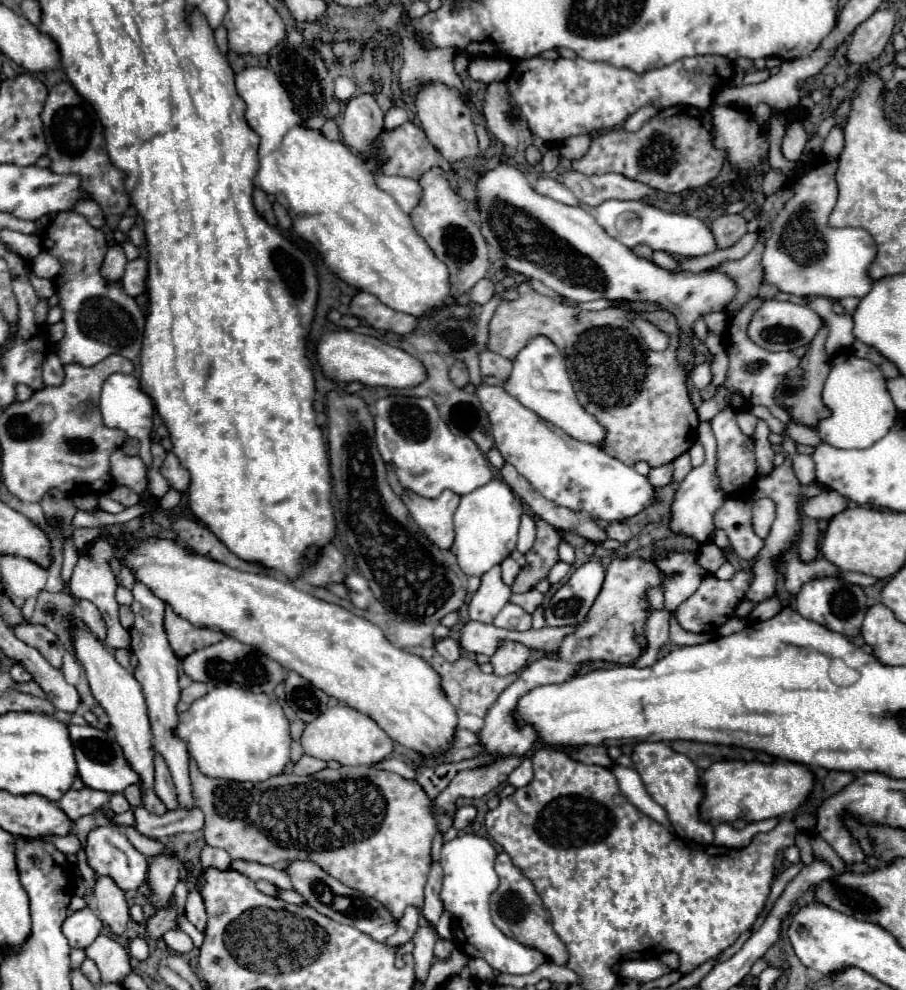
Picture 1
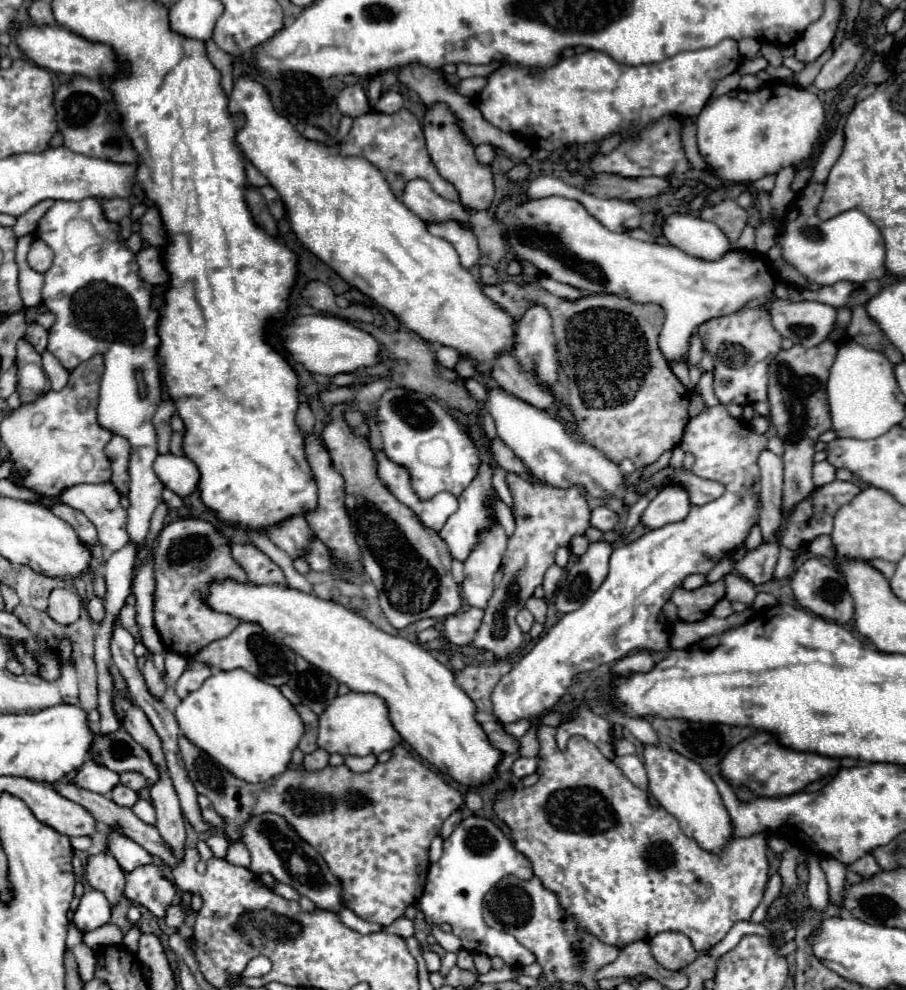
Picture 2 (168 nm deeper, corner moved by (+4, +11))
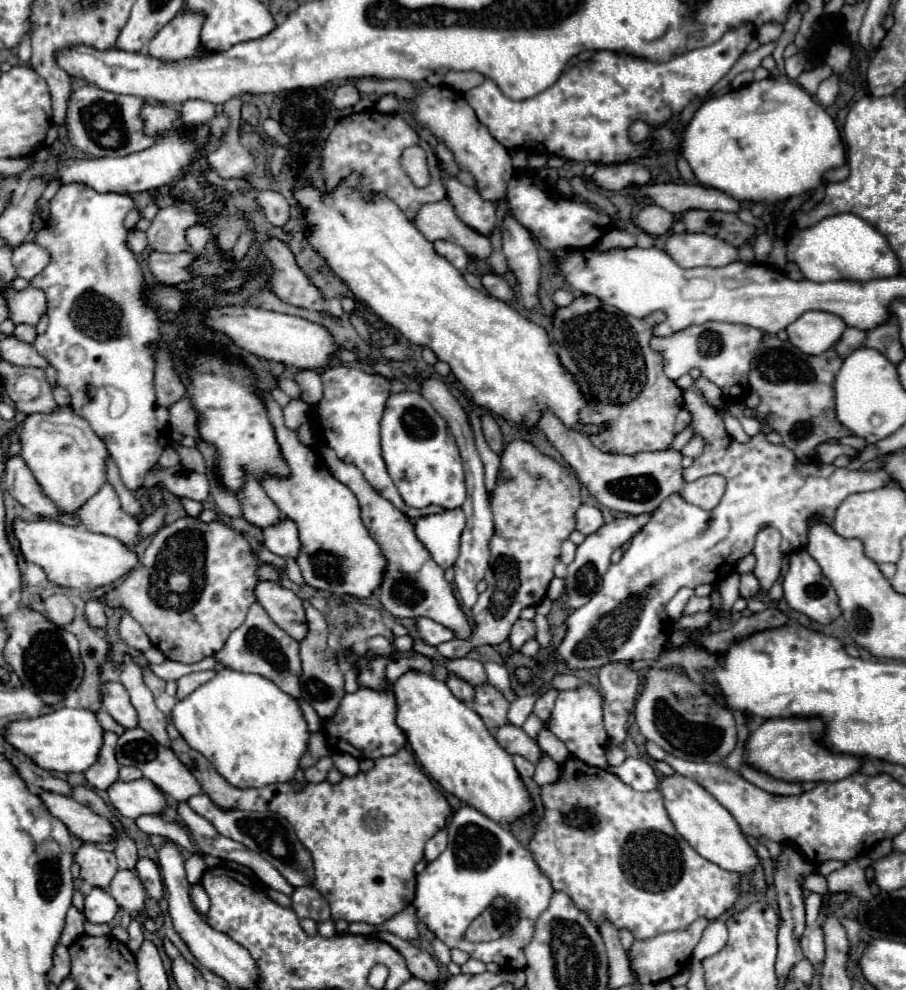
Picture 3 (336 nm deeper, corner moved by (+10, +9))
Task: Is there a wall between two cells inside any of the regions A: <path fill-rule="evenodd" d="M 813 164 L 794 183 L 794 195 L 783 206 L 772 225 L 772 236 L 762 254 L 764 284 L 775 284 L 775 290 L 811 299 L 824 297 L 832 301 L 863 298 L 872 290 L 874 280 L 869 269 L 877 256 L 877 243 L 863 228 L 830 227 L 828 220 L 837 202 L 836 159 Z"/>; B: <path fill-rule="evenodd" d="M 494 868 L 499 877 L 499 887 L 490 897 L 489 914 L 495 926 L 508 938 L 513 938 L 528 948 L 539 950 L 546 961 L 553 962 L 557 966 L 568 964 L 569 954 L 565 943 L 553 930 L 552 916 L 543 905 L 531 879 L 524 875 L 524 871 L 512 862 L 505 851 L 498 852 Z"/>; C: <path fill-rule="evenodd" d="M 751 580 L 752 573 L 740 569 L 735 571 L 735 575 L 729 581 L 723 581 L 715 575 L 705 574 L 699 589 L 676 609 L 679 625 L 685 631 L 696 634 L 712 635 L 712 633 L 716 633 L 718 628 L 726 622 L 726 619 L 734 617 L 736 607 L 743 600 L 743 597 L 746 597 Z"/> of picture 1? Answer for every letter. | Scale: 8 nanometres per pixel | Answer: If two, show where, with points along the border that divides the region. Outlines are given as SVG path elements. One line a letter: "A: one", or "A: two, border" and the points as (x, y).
A: one
B: one
C: one

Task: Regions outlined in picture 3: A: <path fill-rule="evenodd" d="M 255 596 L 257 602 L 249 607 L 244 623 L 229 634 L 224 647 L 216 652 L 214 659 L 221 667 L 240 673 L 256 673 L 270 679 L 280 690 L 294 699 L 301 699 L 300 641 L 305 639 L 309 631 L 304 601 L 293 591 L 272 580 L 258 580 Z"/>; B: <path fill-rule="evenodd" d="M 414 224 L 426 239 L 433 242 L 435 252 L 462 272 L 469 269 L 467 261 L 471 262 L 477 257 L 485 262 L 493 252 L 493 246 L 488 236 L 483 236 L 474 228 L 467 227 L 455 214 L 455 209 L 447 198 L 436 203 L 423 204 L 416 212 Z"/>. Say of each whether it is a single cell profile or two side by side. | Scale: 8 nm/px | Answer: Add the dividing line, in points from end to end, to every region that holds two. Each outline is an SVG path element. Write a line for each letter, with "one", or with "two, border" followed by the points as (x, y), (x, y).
A: two, border (257, 602), (277, 624), (299, 642)
B: two, border (433, 242), (437, 239), (450, 240), (458, 244), (472, 259)

